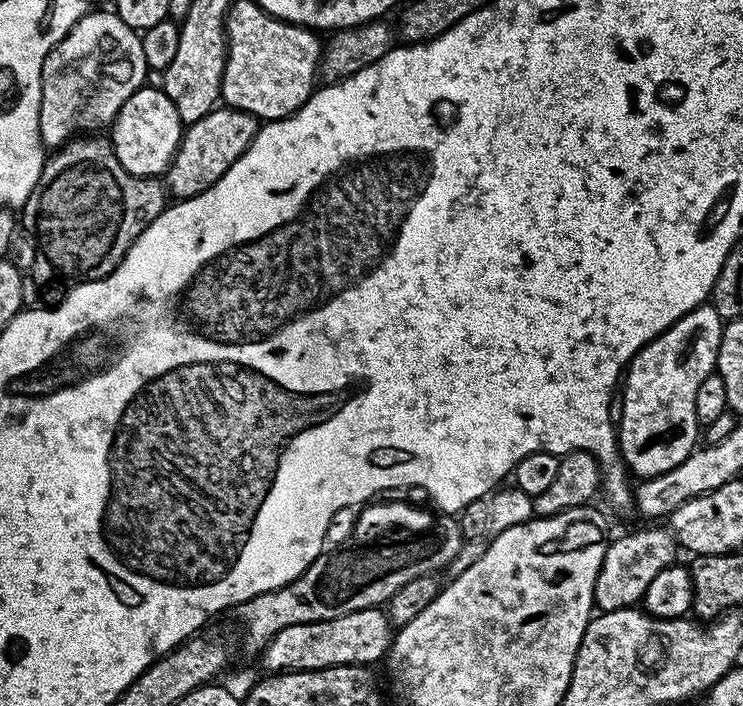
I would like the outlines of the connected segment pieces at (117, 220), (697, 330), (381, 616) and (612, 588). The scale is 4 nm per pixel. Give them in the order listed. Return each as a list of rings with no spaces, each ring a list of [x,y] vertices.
[[[80,134],[69,140],[68,143],[61,144],[59,148],[55,149],[45,159],[42,174],[38,178],[38,182],[34,186],[30,198],[25,202],[22,209],[23,227],[25,224],[36,235],[36,257],[33,258],[32,268],[30,268],[30,274],[34,278],[34,282],[41,290],[48,290],[48,288],[58,287],[59,284],[64,284],[63,286],[75,286],[85,284],[91,280],[106,278],[118,266],[118,262],[122,262],[126,250],[130,250],[130,246],[142,234],[142,230],[146,230],[146,226],[150,226],[150,222],[154,222],[154,218],[161,216],[165,208],[169,207],[169,204],[170,193],[167,187],[159,179],[130,174],[130,170],[126,170],[126,166],[122,166],[122,162],[118,162],[118,158],[112,149],[111,139],[107,135]]]
[[[705,302],[671,324],[661,336],[653,338],[628,365],[622,380],[624,401],[618,404],[618,439],[620,455],[624,457],[625,465],[633,477],[666,474],[666,470],[674,470],[674,466],[686,462],[688,455],[697,447],[698,421],[694,410],[694,394],[698,394],[698,386],[702,386],[702,381],[716,367],[718,342],[722,338],[724,326],[725,321],[720,319],[718,310]]]
[[[383,607],[363,608],[354,614],[346,614],[342,618],[295,624],[286,626],[286,630],[278,630],[272,641],[264,647],[262,661],[264,672],[305,672],[343,664],[375,665],[375,660],[383,661],[388,649],[392,646],[394,625],[388,619]]]
[[[644,526],[641,532],[632,532],[629,536],[620,536],[611,541],[606,550],[606,558],[600,567],[600,573],[594,586],[594,604],[600,612],[613,612],[619,608],[633,607],[643,601],[644,591],[671,564],[677,563],[678,545],[675,536],[667,527]]]

